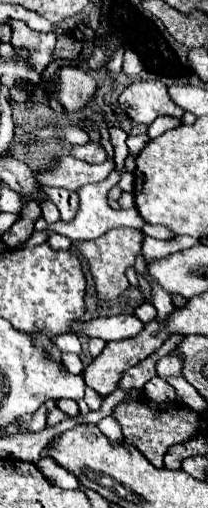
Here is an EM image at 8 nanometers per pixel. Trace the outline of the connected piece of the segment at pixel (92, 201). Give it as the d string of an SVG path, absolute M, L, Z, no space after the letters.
M112 171L110 177L106 181L100 181L100 183L94 183L94 185L84 185L82 189L78 189L78 197L80 197L80 211L76 215L74 221L70 223L64 223L64 221L58 221L54 225L48 225L48 229L44 233L38 233L34 231L34 235L24 243L24 245L38 245L38 243L44 243L48 239L48 235L54 231L54 233L60 233L60 235L66 235L70 237L72 241L88 241L88 239L96 239L96 237L102 237L106 231L114 229L114 227L134 227L134 229L142 229L144 225L144 219L142 215L136 211L136 209L120 209L120 211L114 211L110 205L108 205L108 191L110 187L118 185L118 173Z

